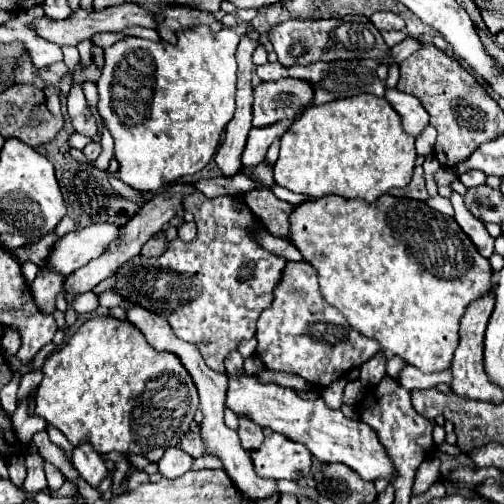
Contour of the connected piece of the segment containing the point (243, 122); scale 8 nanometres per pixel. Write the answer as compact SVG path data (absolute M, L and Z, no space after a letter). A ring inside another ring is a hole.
M247 34L241 36L239 48L237 48L237 110L231 122L225 128L225 138L215 154L215 162L223 176L231 178L243 170L241 164L241 152L245 148L247 134L251 130L251 104L253 104L253 86L251 86L251 72L253 62L251 54L259 44L251 40Z

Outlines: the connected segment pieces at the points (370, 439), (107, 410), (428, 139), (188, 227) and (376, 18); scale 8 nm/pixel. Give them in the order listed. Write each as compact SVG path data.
M241 372L239 376L227 374L227 398L225 408L233 410L237 416L251 418L257 426L269 428L287 436L289 440L301 442L307 446L313 458L319 462L343 462L351 470L355 470L363 480L377 480L385 478L391 480L393 464L381 446L375 430L371 430L361 420L345 418L343 412L337 408L329 408L321 398L305 400L297 396L295 390L283 388L277 384L263 384L257 376L249 376Z
M113 316L87 320L65 346L45 360L41 372L43 380L37 386L35 414L45 418L49 426L61 430L73 446L89 442L99 454L113 450L121 454L135 452L149 462L157 462L167 448L179 444L199 408L195 384L179 358L171 352L155 352L131 322Z
M427 126L427 128L417 136L417 154L423 154L423 156L431 154L431 152L433 152L433 144L435 144L435 136L437 136L435 128L433 128L433 126Z
M185 222L185 224L181 224L181 226L177 228L177 232L179 232L179 238L181 238L183 242L191 242L191 240L197 238L197 226L195 226L195 222Z
M375 12L371 16L371 22L379 28L379 30L403 30L405 22L393 14L393 12Z

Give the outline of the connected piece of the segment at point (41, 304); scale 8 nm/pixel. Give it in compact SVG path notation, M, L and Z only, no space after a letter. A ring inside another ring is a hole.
M43 270L37 274L35 282L31 284L31 294L33 294L33 300L41 312L51 314L55 310L55 296L63 288L61 284L63 284L61 276L55 276L55 274L43 272Z

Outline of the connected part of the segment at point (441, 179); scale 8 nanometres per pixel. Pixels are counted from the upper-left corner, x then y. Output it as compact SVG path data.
M441 167L435 173L435 180L438 186L449 186L449 184L451 184L455 179L459 179L459 176L457 176L453 170L448 167Z

